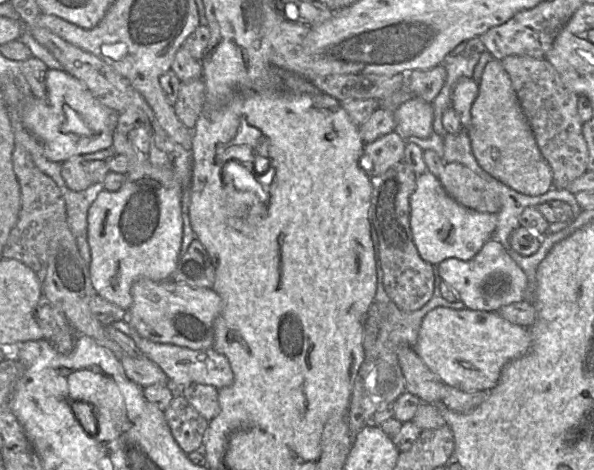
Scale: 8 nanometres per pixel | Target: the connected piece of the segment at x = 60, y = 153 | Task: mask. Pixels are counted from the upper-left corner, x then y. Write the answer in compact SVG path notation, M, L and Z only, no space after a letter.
M47 69L45 82L46 97L25 97L21 117L26 129L42 143L50 161L63 163L74 155L112 147L119 115L116 110L101 103L83 82L65 70Z

